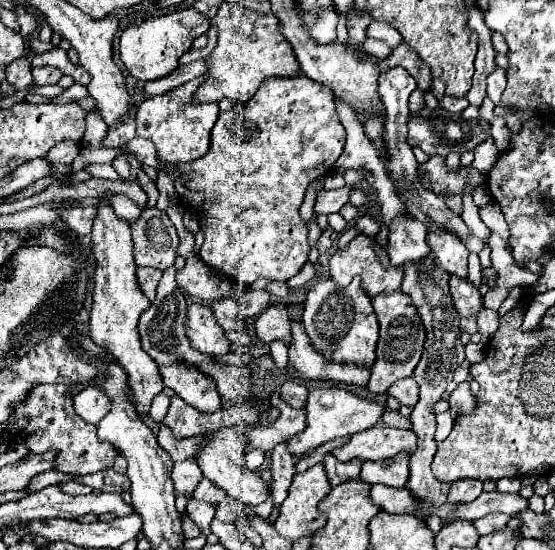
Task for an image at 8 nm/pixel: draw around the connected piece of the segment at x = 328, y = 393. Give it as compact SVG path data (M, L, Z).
M316 387L310 391L308 395L308 419L306 419L306 431L294 435L294 439L288 439L288 451L294 457L306 455L310 451L314 451L318 445L324 445L332 439L340 439L340 437L348 437L360 431L366 431L368 427L372 427L374 421L378 421L382 417L386 409L384 399L378 397L362 397L354 391L348 391L344 387Z

